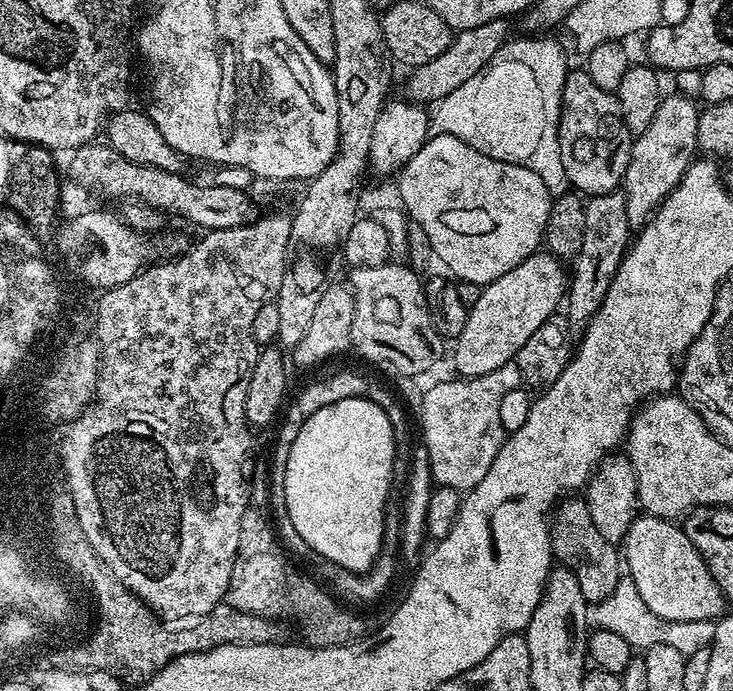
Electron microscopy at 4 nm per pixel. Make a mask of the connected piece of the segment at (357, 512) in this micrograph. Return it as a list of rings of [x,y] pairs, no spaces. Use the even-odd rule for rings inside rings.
[[[350,398],[349,400],[334,400],[331,404],[327,404],[322,410],[318,410],[318,414],[314,414],[306,423],[302,426],[302,430],[298,430],[298,438],[294,438],[294,446],[290,446],[290,454],[286,458],[286,506],[283,511],[288,515],[288,520],[292,523],[292,528],[313,548],[319,555],[319,559],[329,560],[330,562],[337,563],[338,566],[344,567],[346,571],[352,572],[367,572],[368,567],[371,566],[376,560],[376,555],[380,553],[380,543],[383,538],[383,524],[384,524],[384,507],[386,506],[387,494],[392,490],[392,467],[396,461],[396,443],[394,442],[394,434],[392,433],[392,427],[390,426],[390,418],[385,412],[379,408],[374,402],[369,400],[362,400],[360,398]]]

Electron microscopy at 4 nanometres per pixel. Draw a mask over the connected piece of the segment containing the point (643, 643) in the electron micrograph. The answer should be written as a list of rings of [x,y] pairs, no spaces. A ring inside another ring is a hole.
[[[622,578],[611,594],[589,607],[588,623],[593,629],[617,632],[633,650],[646,650],[650,646],[673,646],[674,650],[685,657],[709,647],[716,630],[715,623],[710,620],[674,622],[658,618],[658,614],[654,614],[654,610],[650,610],[646,602],[642,602],[642,594],[638,594],[631,578]]]

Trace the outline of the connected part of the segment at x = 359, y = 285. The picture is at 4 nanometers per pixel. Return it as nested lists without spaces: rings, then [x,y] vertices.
[[[385,262],[369,268],[353,267],[348,273],[347,283],[354,298],[354,320],[352,322],[351,347],[360,356],[365,356],[372,364],[397,372],[400,376],[420,376],[436,364],[436,351],[442,338],[436,332],[434,322],[430,322],[428,307],[424,301],[424,285],[421,277],[416,277],[404,262]]]

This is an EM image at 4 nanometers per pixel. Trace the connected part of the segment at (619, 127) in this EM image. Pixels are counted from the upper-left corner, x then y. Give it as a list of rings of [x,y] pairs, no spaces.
[[[587,70],[569,71],[562,86],[558,126],[558,146],[569,185],[585,197],[617,191],[624,182],[633,139],[615,95],[597,86]]]

